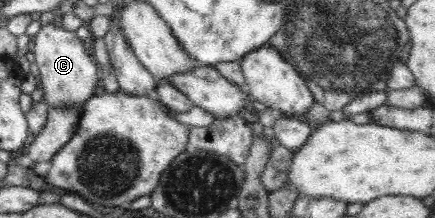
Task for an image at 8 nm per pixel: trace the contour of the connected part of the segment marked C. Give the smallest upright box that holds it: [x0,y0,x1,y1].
[30,23,100,108]

